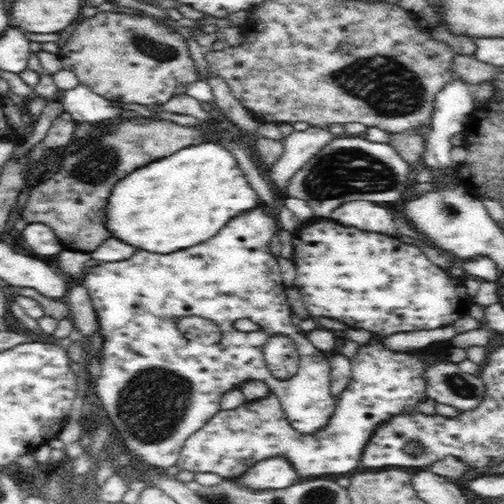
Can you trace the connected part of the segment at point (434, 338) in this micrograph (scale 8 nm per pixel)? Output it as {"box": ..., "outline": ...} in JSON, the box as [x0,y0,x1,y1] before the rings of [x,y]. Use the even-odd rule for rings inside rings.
{"box":[383,325,456,352],"outline":[[[448,325],[436,330],[397,332],[389,336],[383,343],[392,350],[408,352],[422,347],[428,347],[442,340],[450,341],[453,336],[456,336],[456,330],[454,330],[452,325]]]}

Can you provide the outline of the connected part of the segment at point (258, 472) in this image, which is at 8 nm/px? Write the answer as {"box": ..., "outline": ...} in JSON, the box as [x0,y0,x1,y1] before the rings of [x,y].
{"box":[236,454,302,489],"outline":[[[283,454],[264,458],[236,479],[244,481],[251,488],[274,489],[288,488],[302,480],[293,466],[293,462]]]}

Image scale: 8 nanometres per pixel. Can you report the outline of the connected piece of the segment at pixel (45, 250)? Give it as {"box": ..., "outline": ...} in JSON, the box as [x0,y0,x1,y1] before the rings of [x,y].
{"box":[21,223,64,259],"outline":[[[27,223],[21,236],[34,255],[43,259],[54,258],[64,250],[55,232],[42,223]]]}

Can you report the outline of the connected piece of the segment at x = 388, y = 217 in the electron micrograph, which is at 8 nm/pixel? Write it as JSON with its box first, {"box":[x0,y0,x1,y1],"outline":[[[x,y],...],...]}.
{"box":[330,200,402,238],"outline":[[[367,200],[344,202],[342,206],[334,209],[330,218],[347,227],[402,238],[402,234],[398,234],[398,230],[396,230],[394,214],[390,210],[377,205],[377,203]]]}

